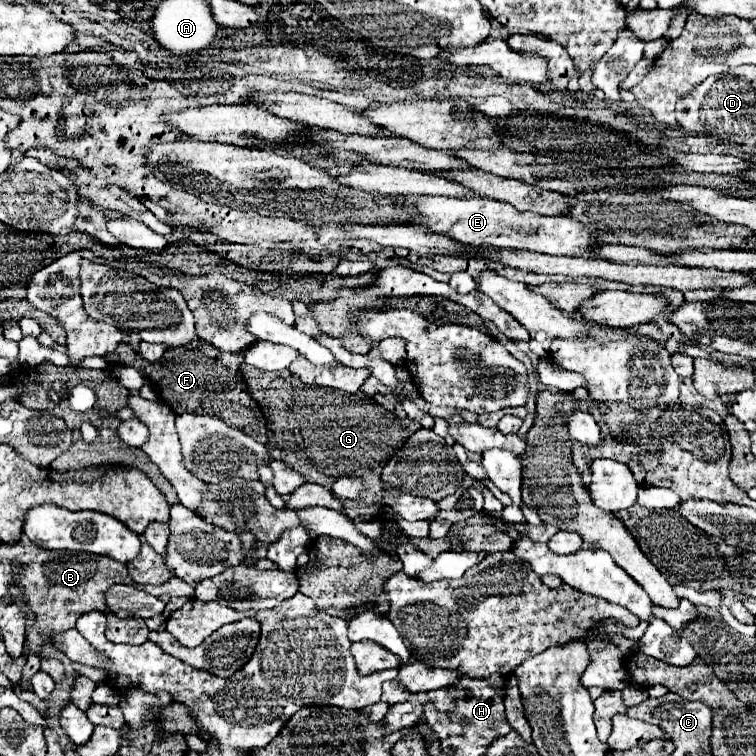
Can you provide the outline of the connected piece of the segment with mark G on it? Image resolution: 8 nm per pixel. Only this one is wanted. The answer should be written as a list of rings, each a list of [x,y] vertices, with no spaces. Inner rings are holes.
[[[246,362],[240,370],[252,398],[266,412],[268,448],[274,460],[286,462],[308,482],[324,484],[326,488],[332,488],[340,476],[360,476],[366,482],[366,504],[382,504],[382,468],[416,428],[420,428],[420,422],[398,418],[368,400],[368,396],[360,396],[360,392],[346,394],[334,388],[306,386],[288,370],[264,372]]]

